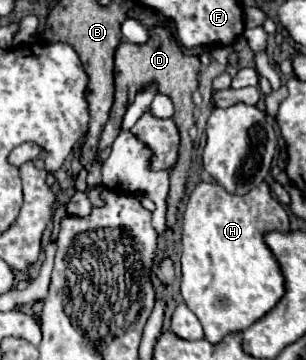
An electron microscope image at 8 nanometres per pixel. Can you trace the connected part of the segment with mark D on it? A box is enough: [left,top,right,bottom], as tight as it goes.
[96,28,200,230]

